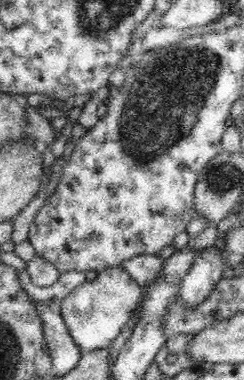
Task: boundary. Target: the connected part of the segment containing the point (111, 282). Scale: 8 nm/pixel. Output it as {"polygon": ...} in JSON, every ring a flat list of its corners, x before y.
{"polygon":[[117,265,98,271,93,281,81,284,57,303,57,309,75,343,85,354,85,352,109,349,140,305,141,300,142,287,130,277,122,265]]}

